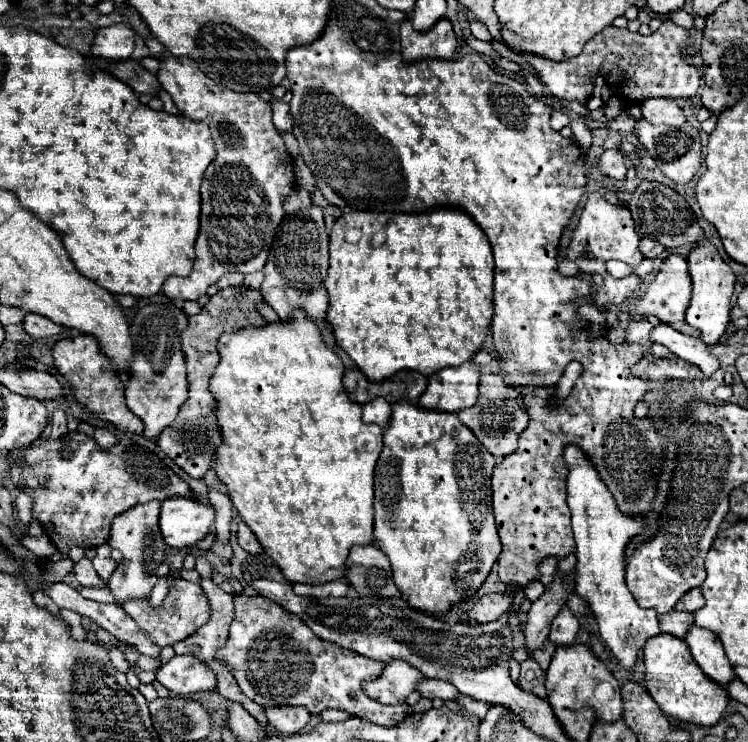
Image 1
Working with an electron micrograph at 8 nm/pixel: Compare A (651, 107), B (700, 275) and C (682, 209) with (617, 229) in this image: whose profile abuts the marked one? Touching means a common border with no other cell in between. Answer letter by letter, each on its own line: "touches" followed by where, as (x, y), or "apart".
A: apart
B: apart
C: touches (634, 222)

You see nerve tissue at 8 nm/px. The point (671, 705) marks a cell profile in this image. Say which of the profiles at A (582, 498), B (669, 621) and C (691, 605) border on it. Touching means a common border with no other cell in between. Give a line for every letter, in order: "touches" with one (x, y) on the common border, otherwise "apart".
A: touches (648, 638)
B: touches (672, 635)
C: apart

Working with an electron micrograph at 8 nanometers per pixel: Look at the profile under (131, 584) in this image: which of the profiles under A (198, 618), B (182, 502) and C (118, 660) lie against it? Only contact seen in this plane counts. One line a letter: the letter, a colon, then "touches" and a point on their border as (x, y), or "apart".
A: touches (134, 599)
B: touches (159, 526)
C: apart

